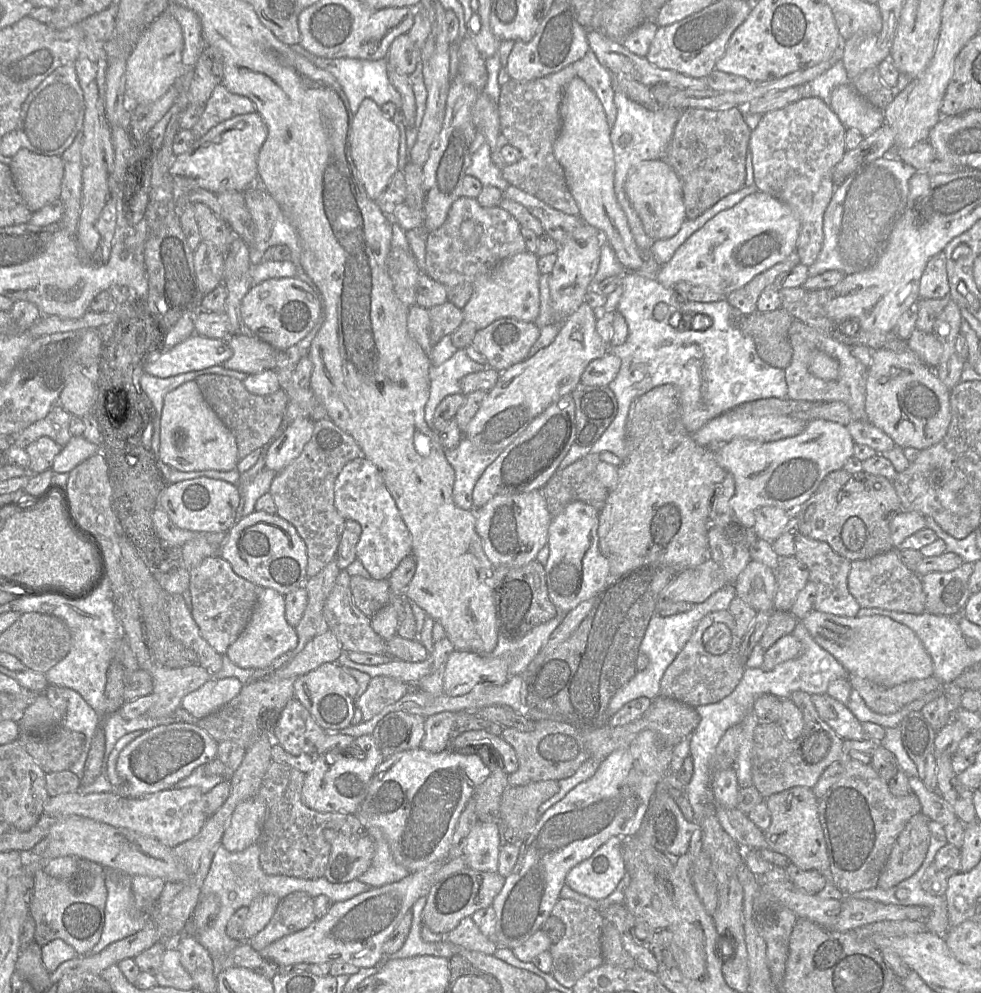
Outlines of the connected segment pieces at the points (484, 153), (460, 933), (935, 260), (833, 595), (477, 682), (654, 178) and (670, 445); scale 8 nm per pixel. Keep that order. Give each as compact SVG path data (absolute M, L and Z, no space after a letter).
M487 142L482 144L471 154L471 163L465 174L474 176L483 186L494 186L504 191L510 184L502 177L498 165L492 161L492 152L493 148Z
M471 916L463 918L456 928L445 935L445 940L487 955L493 955L498 946L480 931Z
M943 250L928 261L920 279L919 298L940 299L949 295L949 292L946 255Z
M799 534L795 541L794 556L804 563L809 571L809 581L817 587L813 609L816 611L844 617L856 617L861 606L850 594L848 575L851 563L838 555L828 543Z
M454 650L446 662L443 693L459 696L476 686L503 685L508 679L508 667L508 658Z
M664 159L643 161L632 168L625 182L625 192L642 222L645 233L654 241L673 237L687 219L682 183Z
M672 384L654 387L637 397L630 405L625 427L628 455L625 459L622 459L623 461L618 467L616 487L609 491L606 502L598 513L598 545L600 552L609 562L610 577L621 577L631 570L651 564L665 565L676 572L681 572L682 570L696 567L709 558L708 528L710 504L717 486L724 480L727 471L716 462L712 447L704 447L697 444L692 434L684 429L680 421L679 406L679 391Z

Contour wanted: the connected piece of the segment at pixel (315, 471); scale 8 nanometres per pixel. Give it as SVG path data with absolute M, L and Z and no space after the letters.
M329 418L320 419L315 421L311 439L305 445L301 454L279 472L272 481L269 493L274 499L276 514L295 527L306 545L308 578L317 575L336 557L346 520L339 515L335 507L334 485L343 467L348 462L361 456L363 456L361 448L351 435L336 426Z

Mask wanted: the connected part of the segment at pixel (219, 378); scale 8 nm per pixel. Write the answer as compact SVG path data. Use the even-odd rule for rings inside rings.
M204 374L194 381L206 403L233 433L238 447L238 462L269 443L284 421L284 413L290 400L281 388L269 395L255 395L245 388L243 381L227 375Z

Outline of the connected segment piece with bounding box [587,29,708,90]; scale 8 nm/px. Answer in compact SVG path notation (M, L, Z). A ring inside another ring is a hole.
M588 29L587 40L589 49L595 53L601 65L613 76L616 74L624 74L648 87L656 84L667 84L678 89L705 90L708 88L705 79L694 78L674 70L658 68L651 64L646 57L638 56L626 49L622 41L607 37L599 29Z

